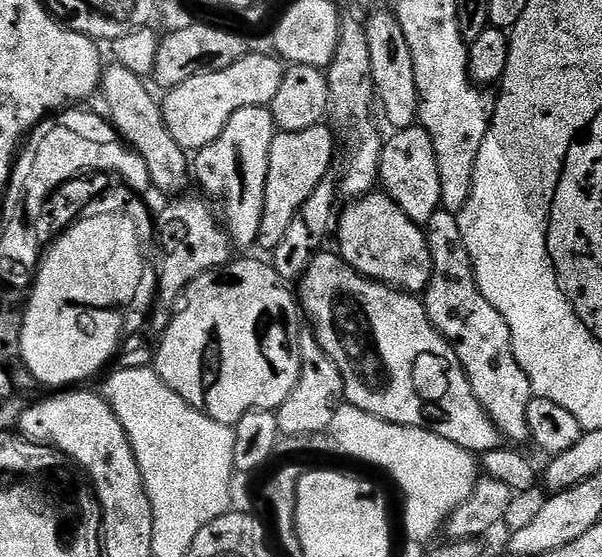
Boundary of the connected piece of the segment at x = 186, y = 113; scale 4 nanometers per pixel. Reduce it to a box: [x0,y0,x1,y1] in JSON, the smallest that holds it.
[161,52,285,151]

